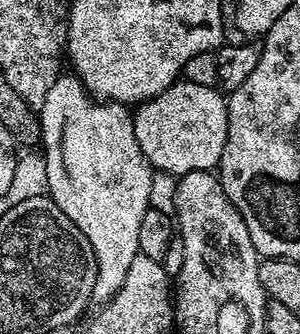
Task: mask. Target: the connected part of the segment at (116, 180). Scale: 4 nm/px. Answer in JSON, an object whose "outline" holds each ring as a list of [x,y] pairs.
{"outline":[[[60,74],[56,82],[52,82],[52,90],[48,90],[48,98],[44,98],[40,109],[40,119],[48,195],[64,214],[68,214],[68,218],[72,218],[72,222],[76,222],[76,226],[80,226],[80,234],[88,238],[96,258],[96,286],[92,286],[92,301],[95,305],[104,305],[120,286],[124,286],[128,266],[132,266],[132,258],[140,254],[140,221],[151,207],[155,169],[151,168],[144,150],[140,150],[140,142],[136,142],[131,109],[125,104],[103,102],[91,96],[73,74]]]}

